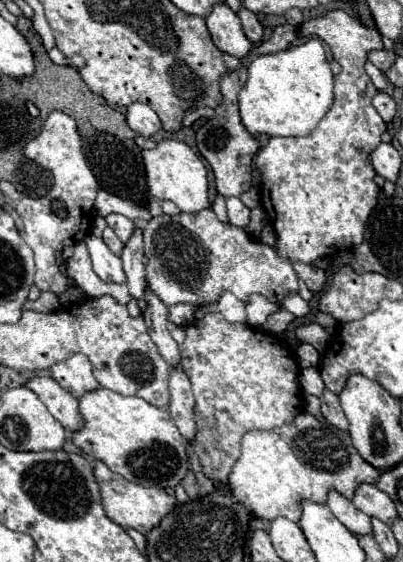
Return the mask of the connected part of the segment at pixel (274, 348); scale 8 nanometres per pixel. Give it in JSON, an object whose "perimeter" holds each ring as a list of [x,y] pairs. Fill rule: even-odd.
{"perimeter":[[[207,313],[203,319],[187,325],[185,333],[185,341],[179,345],[181,369],[193,385],[197,421],[197,435],[189,447],[199,455],[205,475],[227,485],[229,471],[240,457],[241,437],[247,431],[275,429],[291,423],[297,413],[303,411],[301,391],[297,387],[297,361],[293,353],[269,333],[255,333],[245,323],[229,323],[221,313]],[[217,435],[221,435],[221,447],[225,447],[225,453],[217,443]]]}

